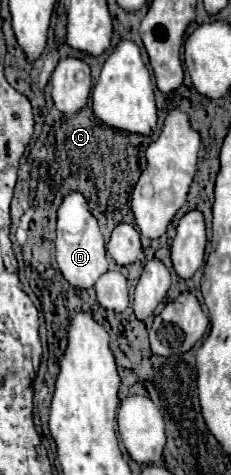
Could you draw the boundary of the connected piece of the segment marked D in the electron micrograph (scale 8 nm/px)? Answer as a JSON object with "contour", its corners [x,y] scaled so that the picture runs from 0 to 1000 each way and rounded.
{"contour":[[[294,404],[251,434],[251,480],[242,480],[242,552],[268,581],[320,606],[398,606],[416,589],[468,568],[450,535],[450,501],[433,493],[416,459],[390,451],[372,417],[346,404]]]}

